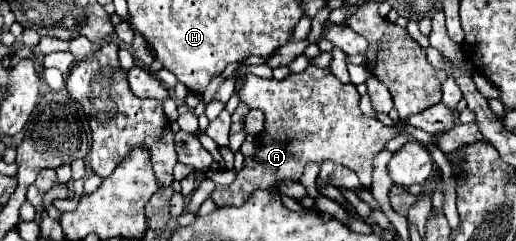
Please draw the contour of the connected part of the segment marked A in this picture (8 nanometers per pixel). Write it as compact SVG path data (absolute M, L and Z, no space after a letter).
M310 65L302 73L292 73L290 77L276 81L276 79L262 79L254 75L246 75L242 87L238 89L242 103L250 109L260 109L264 113L264 131L256 137L256 153L246 157L244 169L236 175L232 185L218 185L210 199L218 207L226 205L242 205L256 189L274 189L286 179L300 181L302 171L308 163L320 165L322 161L334 161L346 165L348 169L356 171L360 183L370 189L372 183L372 159L380 153L392 137L398 133L414 135L422 145L436 143L444 153L456 151L474 141L484 141L482 133L476 123L472 125L456 125L442 135L428 135L422 129L406 127L384 127L378 119L366 117L360 111L360 95L352 83L344 85L338 77L330 71L330 67Z

